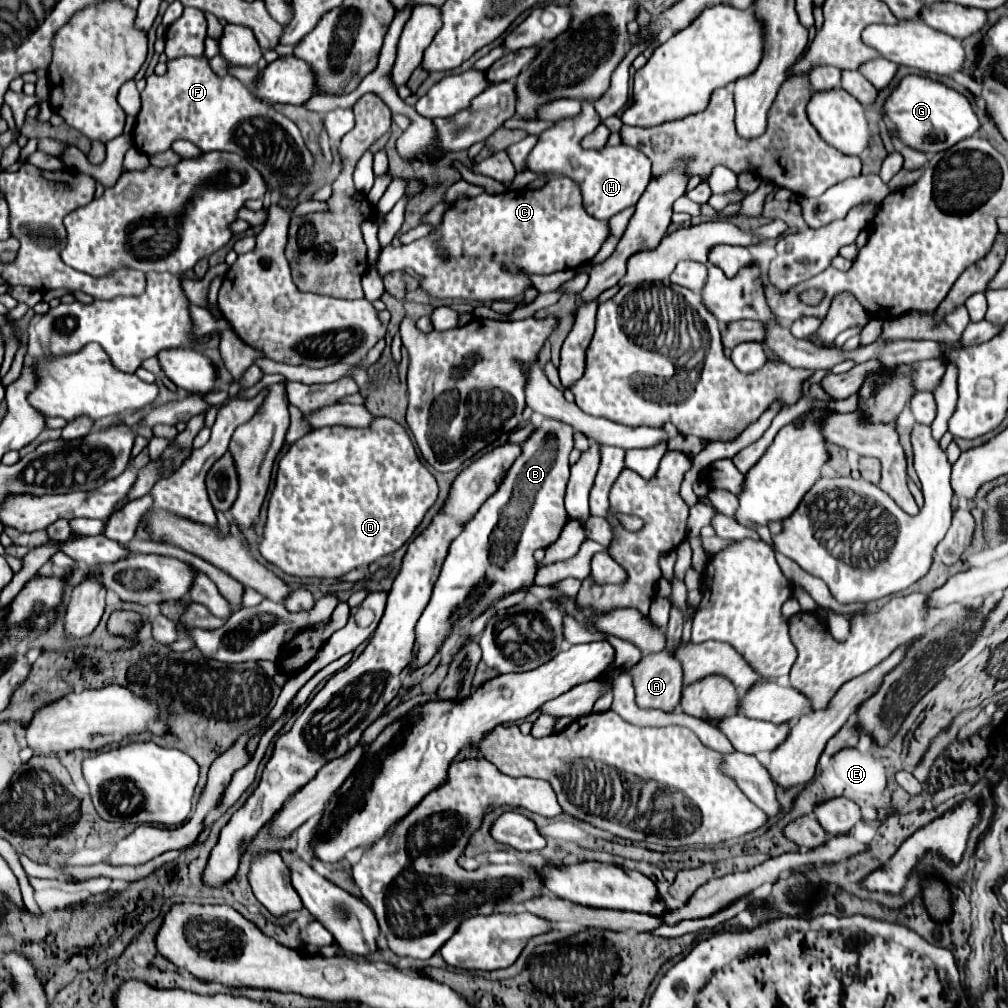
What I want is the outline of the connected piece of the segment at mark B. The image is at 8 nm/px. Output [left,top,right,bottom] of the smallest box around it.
[412,419,574,667]

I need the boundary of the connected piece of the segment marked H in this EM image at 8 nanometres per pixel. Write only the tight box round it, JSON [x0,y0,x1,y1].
[528,101,652,219]

